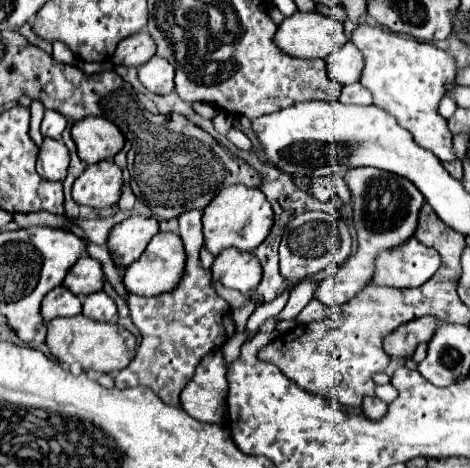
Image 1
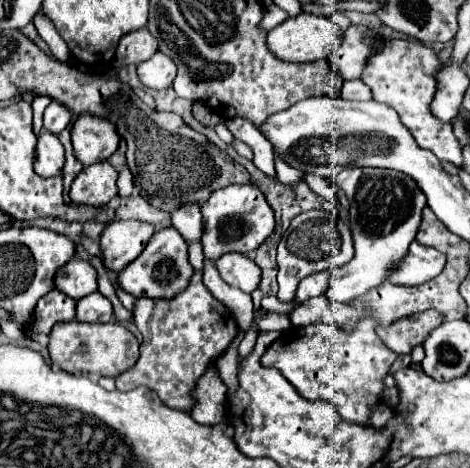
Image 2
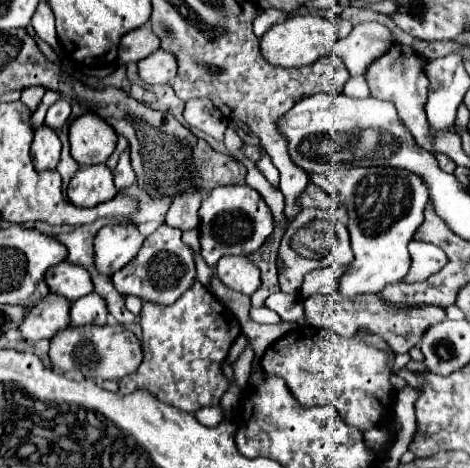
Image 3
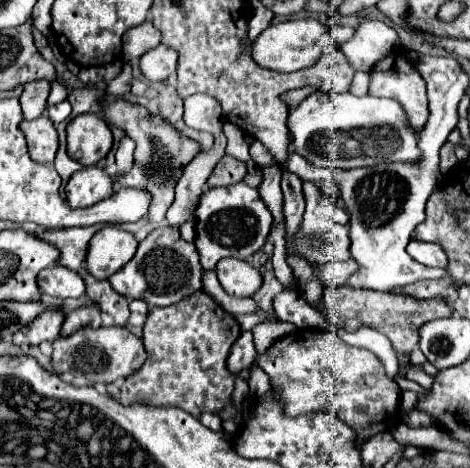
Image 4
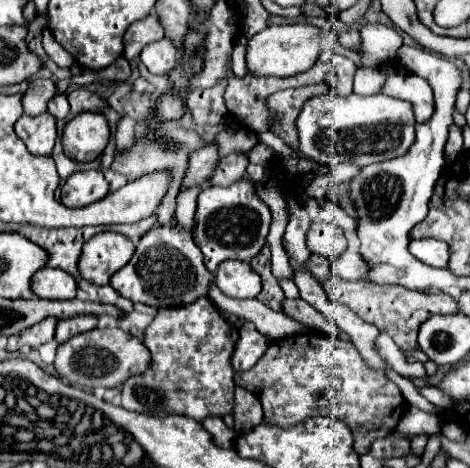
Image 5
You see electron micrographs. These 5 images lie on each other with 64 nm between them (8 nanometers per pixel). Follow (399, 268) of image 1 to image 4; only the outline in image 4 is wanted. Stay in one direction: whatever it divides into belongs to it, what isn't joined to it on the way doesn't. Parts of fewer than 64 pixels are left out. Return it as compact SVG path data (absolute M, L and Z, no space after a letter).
M412 240L408 244L408 254L426 266L434 266L434 268L446 268L448 266L448 256L446 256L444 248L436 242Z

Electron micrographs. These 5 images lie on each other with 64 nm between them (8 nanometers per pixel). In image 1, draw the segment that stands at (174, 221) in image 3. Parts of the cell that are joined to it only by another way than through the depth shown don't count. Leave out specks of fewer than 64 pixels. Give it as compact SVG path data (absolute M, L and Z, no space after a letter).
M188 210L178 216L178 234L184 240L188 256L186 274L178 284L180 288L152 298L128 294L130 318L142 334L142 344L138 346L138 352L128 368L120 370L114 378L116 388L124 390L132 386L148 386L160 396L162 402L170 406L180 406L180 392L184 390L188 380L192 380L200 360L210 352L220 350L236 332L230 306L214 292L210 274L202 268L198 258L204 242L200 218L200 210Z

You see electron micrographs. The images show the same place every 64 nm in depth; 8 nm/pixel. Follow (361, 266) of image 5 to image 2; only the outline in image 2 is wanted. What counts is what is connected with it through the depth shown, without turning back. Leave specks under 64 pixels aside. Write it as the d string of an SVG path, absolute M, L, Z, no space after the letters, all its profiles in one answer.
M328 270L328 272L316 272L316 274L312 274L312 276L306 276L306 278L300 282L300 286L298 286L294 304L300 306L300 304L306 302L308 298L312 298L312 296L322 296L324 292L328 292L328 276L332 276L332 270Z

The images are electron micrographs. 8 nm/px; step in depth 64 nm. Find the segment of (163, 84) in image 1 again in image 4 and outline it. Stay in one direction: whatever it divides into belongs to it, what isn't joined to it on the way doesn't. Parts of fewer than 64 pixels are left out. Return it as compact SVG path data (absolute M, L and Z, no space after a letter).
M158 44L140 58L140 68L148 80L166 80L176 72L178 56L174 48Z

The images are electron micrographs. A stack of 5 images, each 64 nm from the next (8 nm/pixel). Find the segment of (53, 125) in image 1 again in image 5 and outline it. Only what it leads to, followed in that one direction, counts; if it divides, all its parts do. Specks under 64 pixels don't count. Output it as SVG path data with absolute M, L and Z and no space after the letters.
M58 94L48 102L48 112L54 114L58 120L66 118L68 110L70 110L70 106L68 106L68 100L66 100L66 94Z

